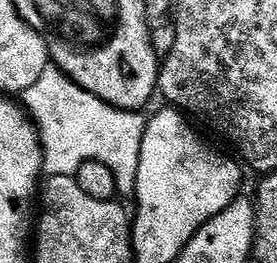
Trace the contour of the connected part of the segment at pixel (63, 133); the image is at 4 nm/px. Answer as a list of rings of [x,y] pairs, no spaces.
[[[54,67],[46,69],[41,79],[27,89],[25,108],[39,131],[43,167],[50,176],[72,176],[71,161],[100,161],[109,167],[109,171],[113,171],[115,188],[120,194],[134,194],[141,143],[148,122],[142,112],[114,109],[80,85],[74,85],[60,69]]]

